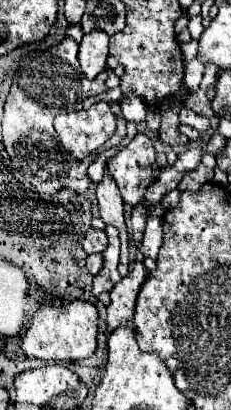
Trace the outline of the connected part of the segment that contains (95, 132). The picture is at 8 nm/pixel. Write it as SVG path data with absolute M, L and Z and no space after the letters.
M96 102L88 110L62 112L54 120L54 130L64 148L74 158L86 158L102 148L114 132L116 114L108 102Z

